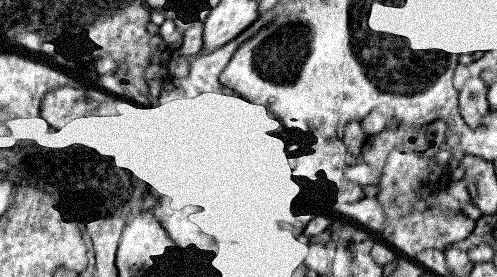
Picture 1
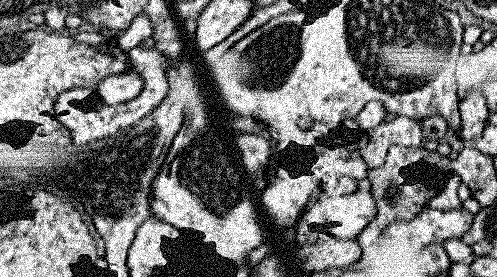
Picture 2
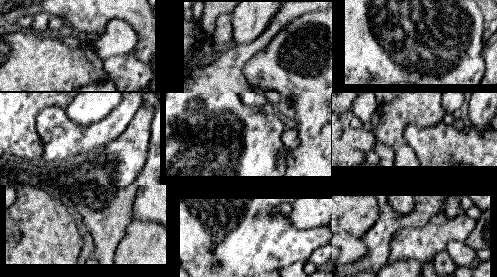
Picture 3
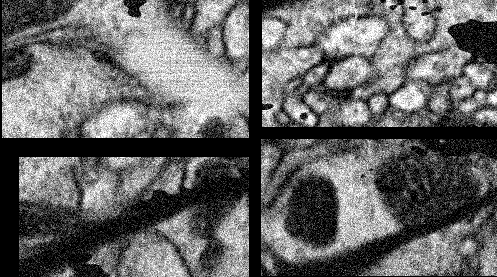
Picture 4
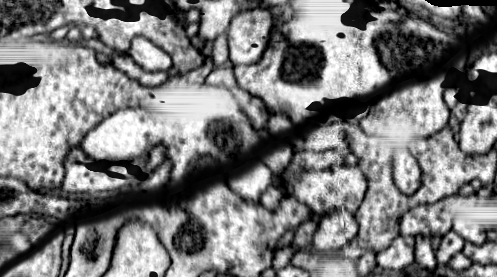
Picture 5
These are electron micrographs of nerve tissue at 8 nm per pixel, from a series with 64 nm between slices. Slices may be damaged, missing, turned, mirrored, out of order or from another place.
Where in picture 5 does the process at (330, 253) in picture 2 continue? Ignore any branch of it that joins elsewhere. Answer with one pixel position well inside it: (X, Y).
(336, 231)

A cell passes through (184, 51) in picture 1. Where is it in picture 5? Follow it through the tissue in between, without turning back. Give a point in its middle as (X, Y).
(220, 56)

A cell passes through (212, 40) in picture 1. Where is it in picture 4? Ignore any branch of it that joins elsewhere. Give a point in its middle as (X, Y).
(242, 29)

